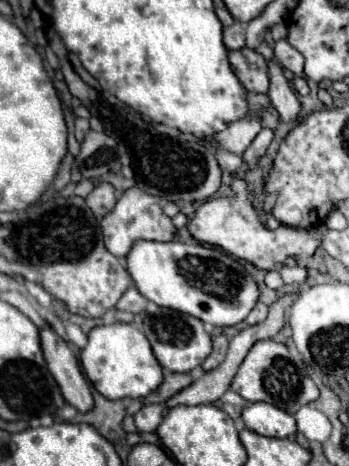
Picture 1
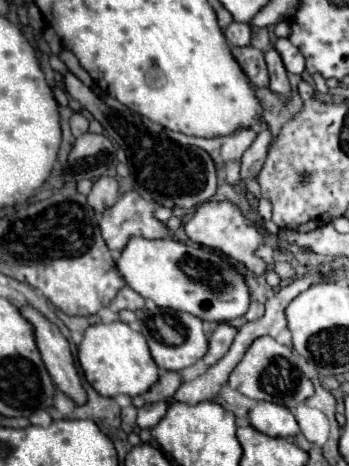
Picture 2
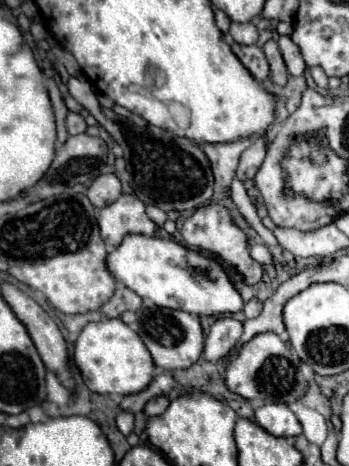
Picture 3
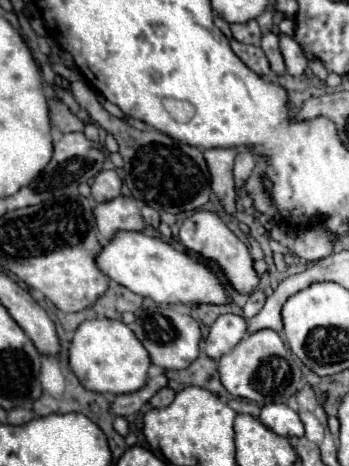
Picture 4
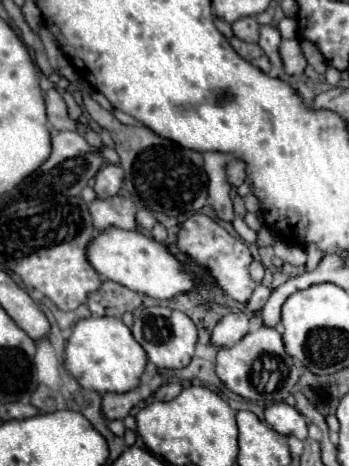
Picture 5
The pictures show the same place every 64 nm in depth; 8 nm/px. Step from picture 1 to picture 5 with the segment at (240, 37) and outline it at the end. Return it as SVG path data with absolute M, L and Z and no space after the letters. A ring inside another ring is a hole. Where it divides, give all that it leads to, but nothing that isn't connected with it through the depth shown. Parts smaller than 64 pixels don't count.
M254 16L232 22L232 30L234 30L234 36L238 36L244 42L258 42L258 22Z

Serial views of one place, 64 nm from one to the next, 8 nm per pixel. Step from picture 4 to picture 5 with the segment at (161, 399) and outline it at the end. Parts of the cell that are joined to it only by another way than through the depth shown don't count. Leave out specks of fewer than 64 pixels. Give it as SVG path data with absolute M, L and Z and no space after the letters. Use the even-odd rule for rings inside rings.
M168 382L168 384L162 384L154 396L156 396L156 400L172 400L182 392L182 388L184 386L180 382Z

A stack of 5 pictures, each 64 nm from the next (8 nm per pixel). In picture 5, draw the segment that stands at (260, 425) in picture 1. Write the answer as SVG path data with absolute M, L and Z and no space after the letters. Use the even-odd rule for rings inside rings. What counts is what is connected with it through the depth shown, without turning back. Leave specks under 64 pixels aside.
M284 402L280 404L272 404L266 408L264 412L264 418L266 422L278 432L278 434L286 434L286 436L296 436L300 440L308 438L308 424L306 424L306 418L294 408L294 406L288 406Z

